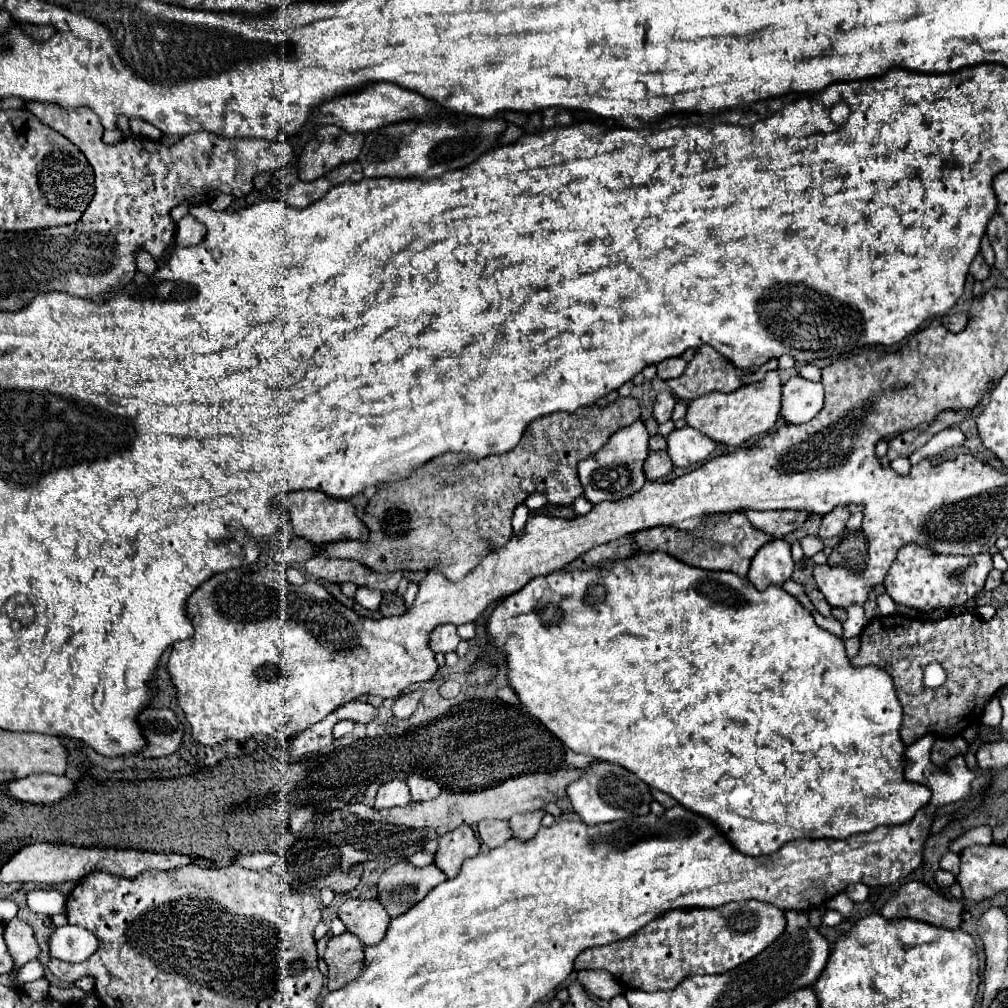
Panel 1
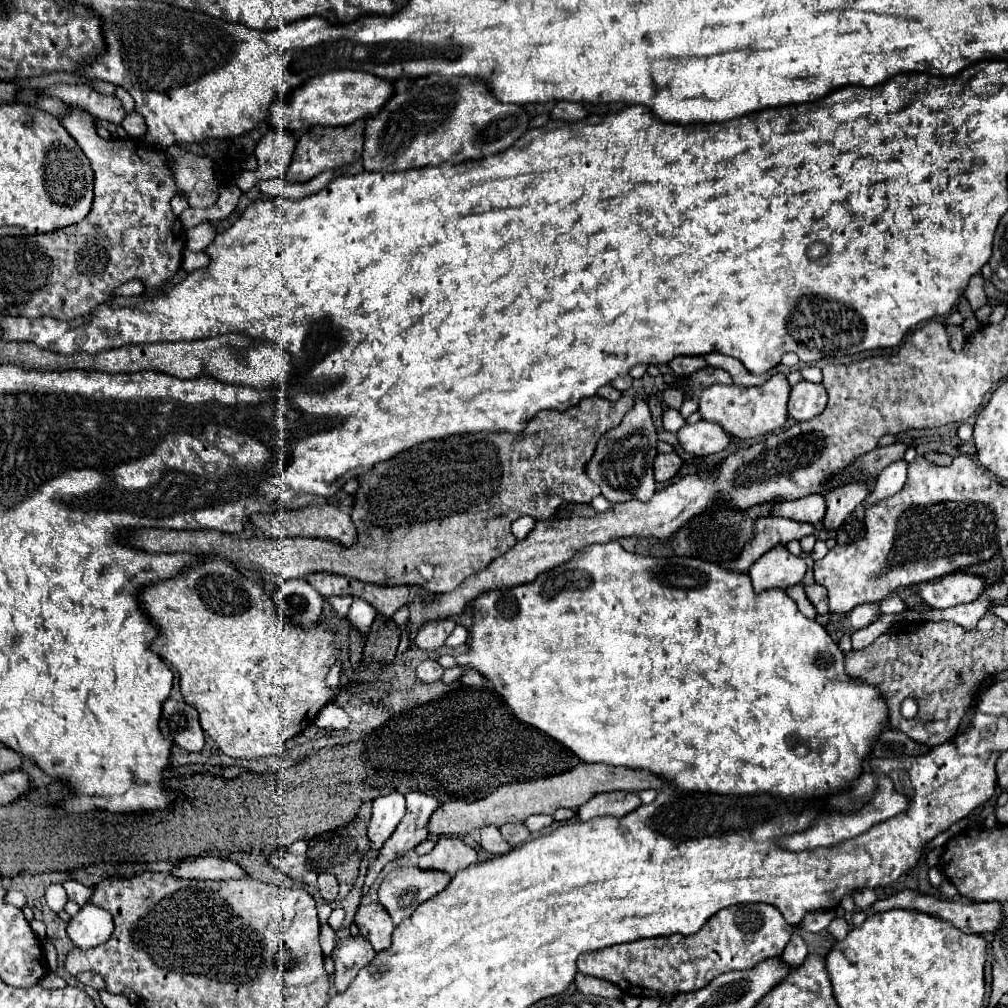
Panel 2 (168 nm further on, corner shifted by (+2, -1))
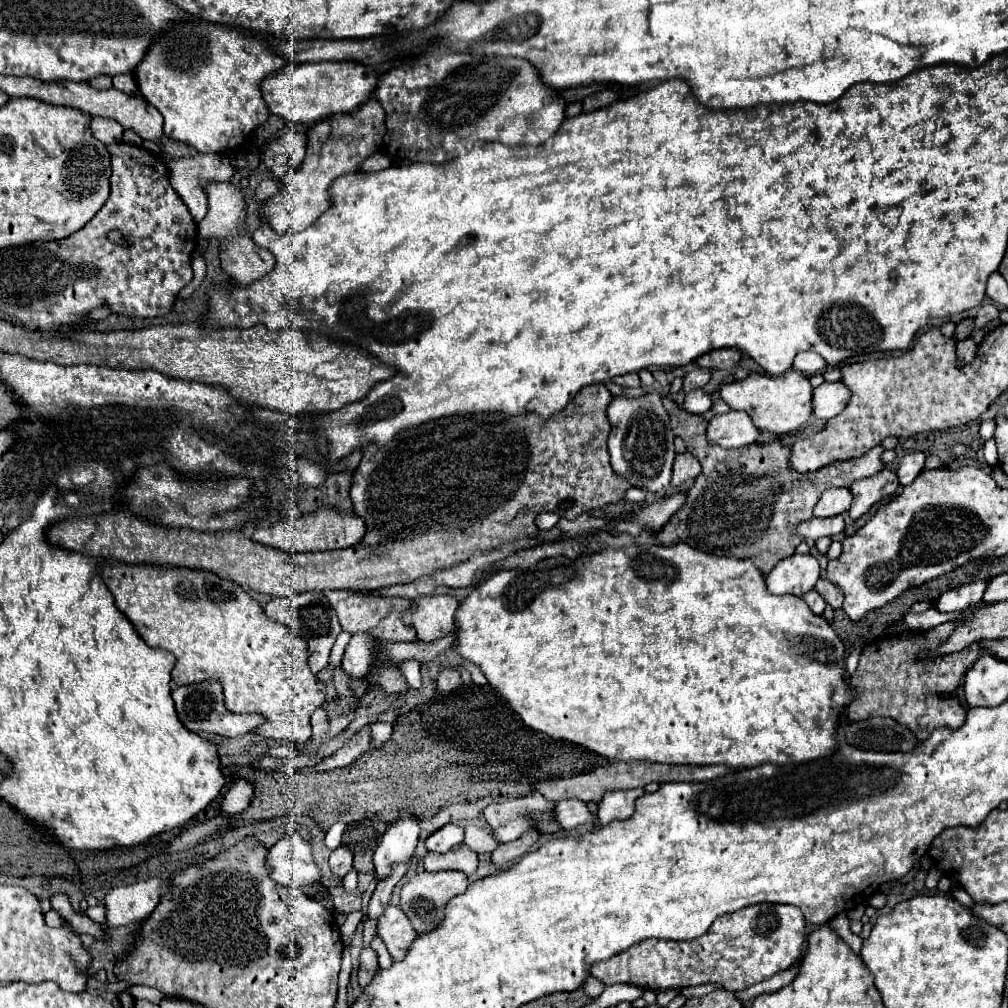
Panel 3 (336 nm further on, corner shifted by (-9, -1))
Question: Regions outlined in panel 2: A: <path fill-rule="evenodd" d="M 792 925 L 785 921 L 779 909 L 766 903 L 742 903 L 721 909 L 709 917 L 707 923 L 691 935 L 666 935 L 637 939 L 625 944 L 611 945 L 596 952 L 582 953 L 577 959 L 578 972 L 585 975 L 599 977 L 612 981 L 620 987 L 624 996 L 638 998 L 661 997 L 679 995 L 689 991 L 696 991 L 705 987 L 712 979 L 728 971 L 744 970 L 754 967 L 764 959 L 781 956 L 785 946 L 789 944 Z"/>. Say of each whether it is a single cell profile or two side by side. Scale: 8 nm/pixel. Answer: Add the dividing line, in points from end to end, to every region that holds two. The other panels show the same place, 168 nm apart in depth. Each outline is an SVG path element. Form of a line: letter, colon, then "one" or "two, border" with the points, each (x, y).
A: one

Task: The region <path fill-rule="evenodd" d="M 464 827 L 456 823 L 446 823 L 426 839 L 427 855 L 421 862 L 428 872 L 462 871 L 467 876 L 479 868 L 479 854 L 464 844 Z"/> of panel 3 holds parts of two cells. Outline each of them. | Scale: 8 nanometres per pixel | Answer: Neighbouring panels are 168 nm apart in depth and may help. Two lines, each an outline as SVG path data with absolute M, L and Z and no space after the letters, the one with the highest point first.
M446 823L427 837L425 847L427 851L444 853L455 845L464 844L464 833L464 827L456 823Z
M466 844L455 845L444 853L428 851L421 862L422 869L428 872L462 871L467 876L472 875L479 868L479 854Z

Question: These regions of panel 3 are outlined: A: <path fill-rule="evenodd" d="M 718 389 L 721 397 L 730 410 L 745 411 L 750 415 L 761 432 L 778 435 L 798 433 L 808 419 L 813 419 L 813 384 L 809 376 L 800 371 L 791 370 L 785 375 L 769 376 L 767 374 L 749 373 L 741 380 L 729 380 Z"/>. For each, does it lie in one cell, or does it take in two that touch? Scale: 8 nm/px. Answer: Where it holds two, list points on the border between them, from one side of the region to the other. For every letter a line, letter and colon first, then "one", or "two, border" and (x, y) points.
A: one

